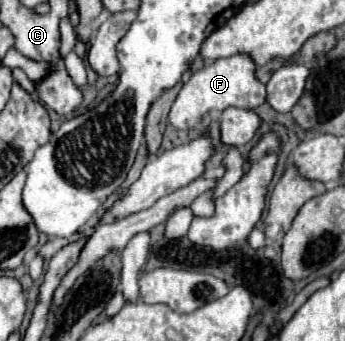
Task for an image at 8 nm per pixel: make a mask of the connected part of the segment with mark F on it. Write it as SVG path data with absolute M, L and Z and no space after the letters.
M233 55L217 59L209 65L203 65L197 73L191 75L191 79L183 85L179 91L171 113L169 123L175 129L189 131L197 127L205 113L209 111L225 111L227 107L243 107L243 109L255 109L265 103L265 85L255 79L255 63L247 55Z

